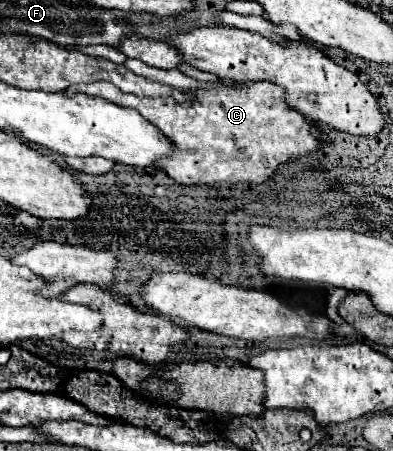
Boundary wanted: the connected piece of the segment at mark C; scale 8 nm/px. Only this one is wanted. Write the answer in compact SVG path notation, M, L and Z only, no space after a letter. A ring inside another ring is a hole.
M232 83L210 89L196 89L190 95L194 101L176 103L174 97L134 97L124 95L114 85L80 85L68 87L62 95L84 93L90 97L108 99L120 107L136 109L152 121L172 143L172 153L158 159L154 167L162 169L170 179L184 185L214 185L254 181L262 183L280 163L298 159L318 147L318 135L312 121L290 109L284 101L284 91L274 83Z

